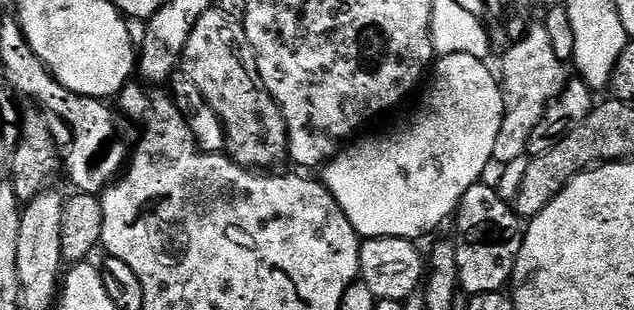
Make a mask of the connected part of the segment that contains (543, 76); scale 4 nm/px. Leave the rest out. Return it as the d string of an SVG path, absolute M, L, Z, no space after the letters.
M527 26L524 34L515 38L512 43L514 44L507 49L506 56L502 59L502 71L500 70L504 117L500 125L500 134L496 136L493 157L495 164L514 163L526 155L528 137L532 129L536 129L550 102L566 88L568 82L567 64L556 57L546 26Z

